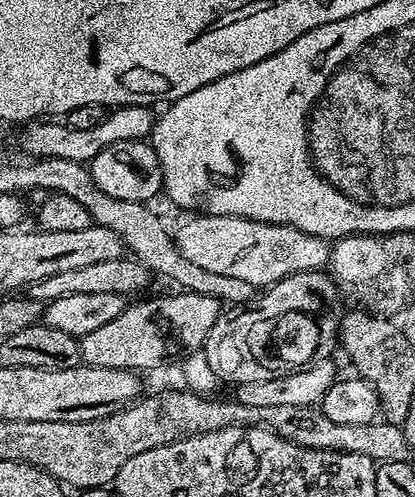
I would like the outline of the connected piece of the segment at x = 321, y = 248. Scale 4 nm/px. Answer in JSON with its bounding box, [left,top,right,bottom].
[175,213,330,288]

